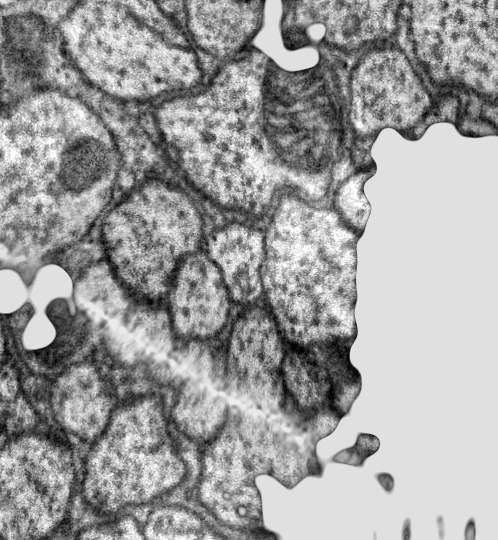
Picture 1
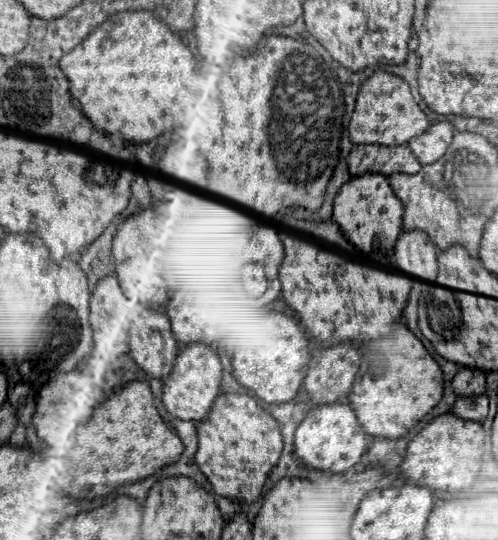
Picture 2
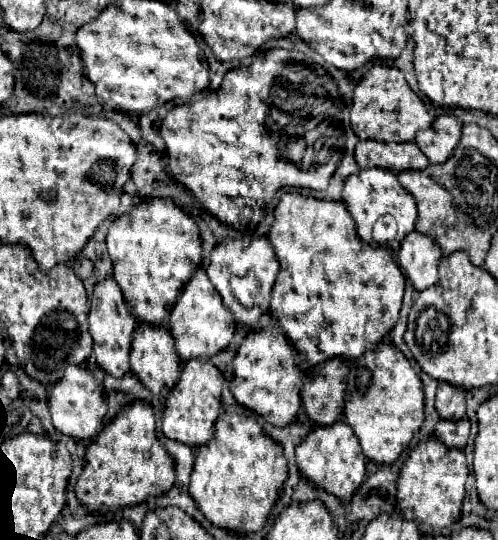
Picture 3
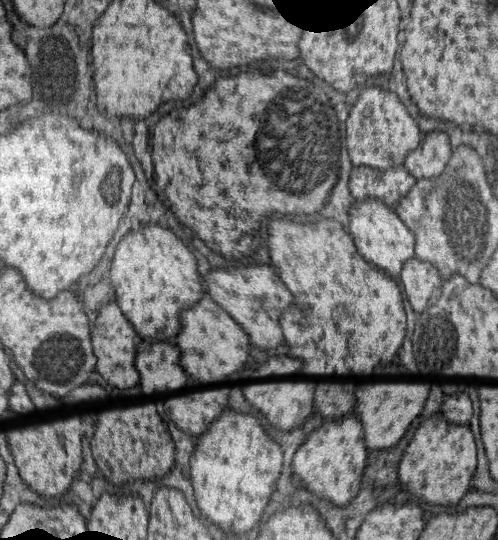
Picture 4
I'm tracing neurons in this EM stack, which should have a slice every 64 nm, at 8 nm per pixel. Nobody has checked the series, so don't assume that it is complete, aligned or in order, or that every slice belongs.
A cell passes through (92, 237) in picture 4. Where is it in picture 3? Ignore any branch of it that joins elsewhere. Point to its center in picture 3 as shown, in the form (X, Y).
(46, 181)

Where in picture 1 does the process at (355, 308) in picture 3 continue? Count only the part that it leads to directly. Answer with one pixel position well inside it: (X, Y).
(322, 283)

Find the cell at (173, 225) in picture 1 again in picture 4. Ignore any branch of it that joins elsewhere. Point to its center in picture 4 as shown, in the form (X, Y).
(153, 271)

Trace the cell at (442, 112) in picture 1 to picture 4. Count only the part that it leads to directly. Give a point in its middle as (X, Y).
(429, 159)

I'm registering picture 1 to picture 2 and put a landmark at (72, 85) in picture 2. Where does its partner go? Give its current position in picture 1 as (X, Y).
(70, 42)

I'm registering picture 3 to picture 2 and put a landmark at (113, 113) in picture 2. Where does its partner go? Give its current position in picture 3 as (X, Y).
(120, 85)

